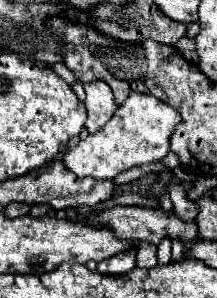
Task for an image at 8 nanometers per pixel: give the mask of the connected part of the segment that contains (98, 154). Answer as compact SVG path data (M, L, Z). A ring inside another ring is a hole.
M131 93L125 103L117 107L117 111L103 129L99 129L95 135L81 139L73 149L67 149L61 161L79 179L113 179L125 169L161 161L169 153L169 137L179 121L181 115L171 105L151 95Z

